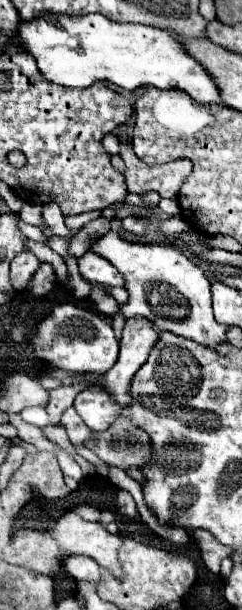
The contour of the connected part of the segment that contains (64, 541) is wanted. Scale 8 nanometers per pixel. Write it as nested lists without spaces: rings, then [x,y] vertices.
[[[66,513],[52,529],[52,537],[66,555],[86,555],[100,567],[108,569],[114,577],[122,577],[122,567],[116,555],[122,539],[118,535],[110,535],[100,523],[84,521],[76,513]]]

